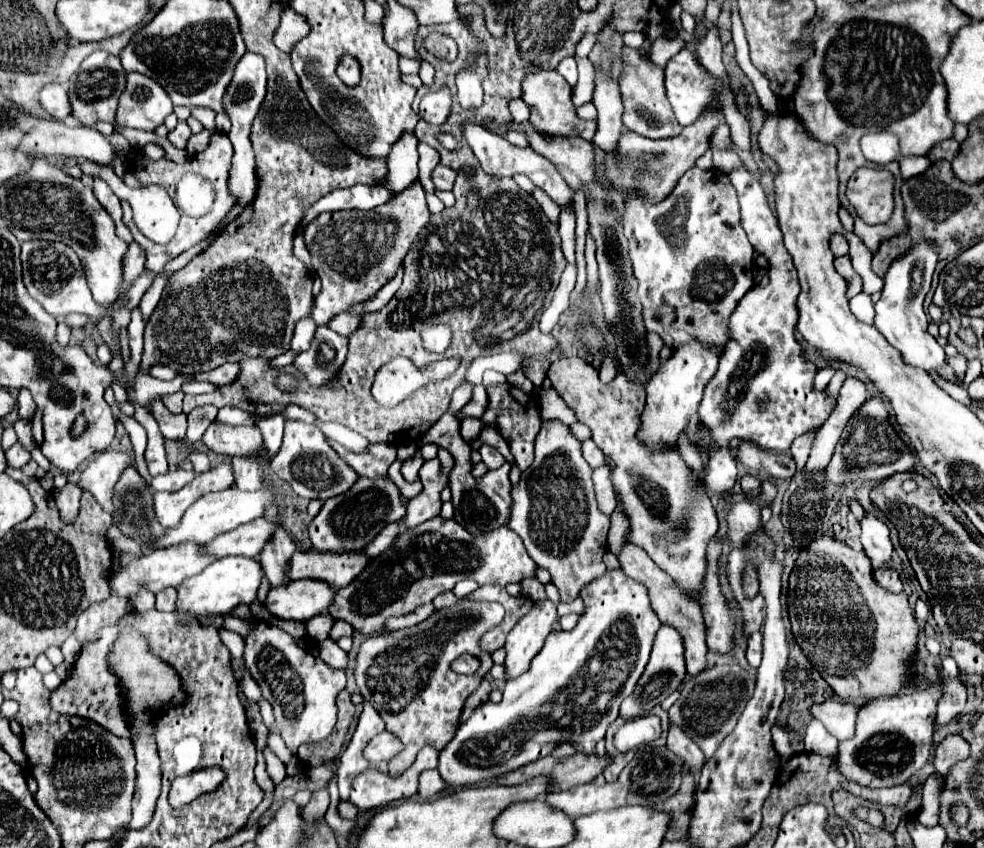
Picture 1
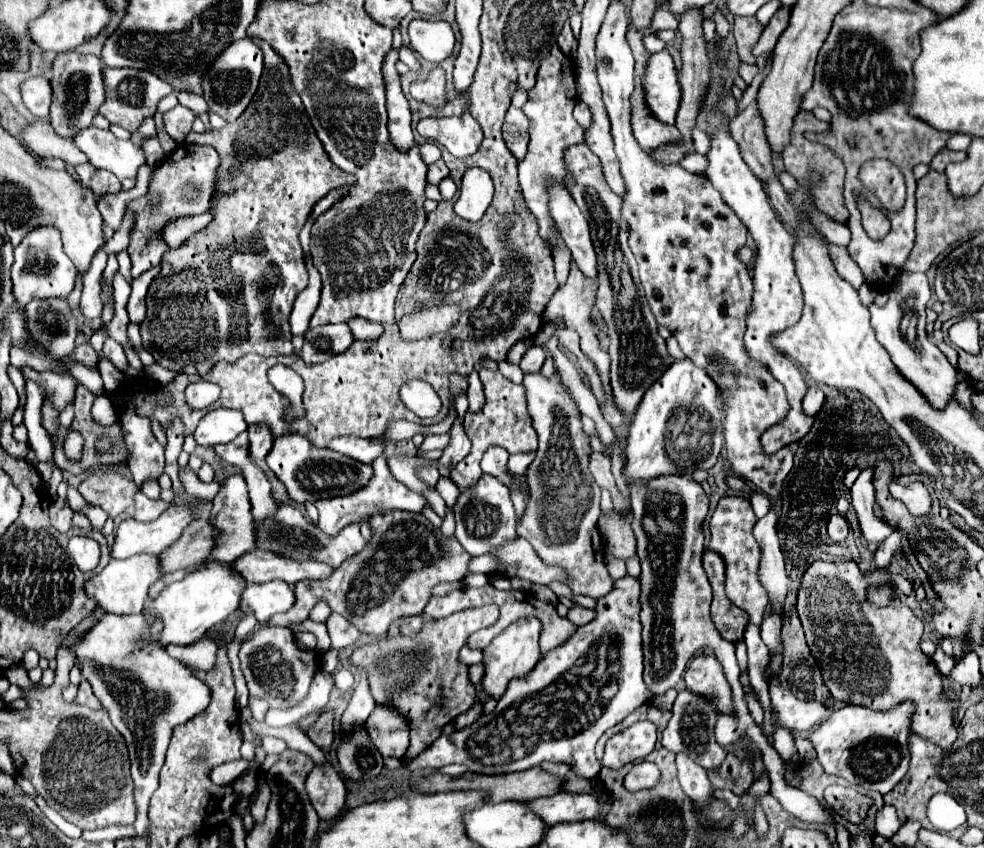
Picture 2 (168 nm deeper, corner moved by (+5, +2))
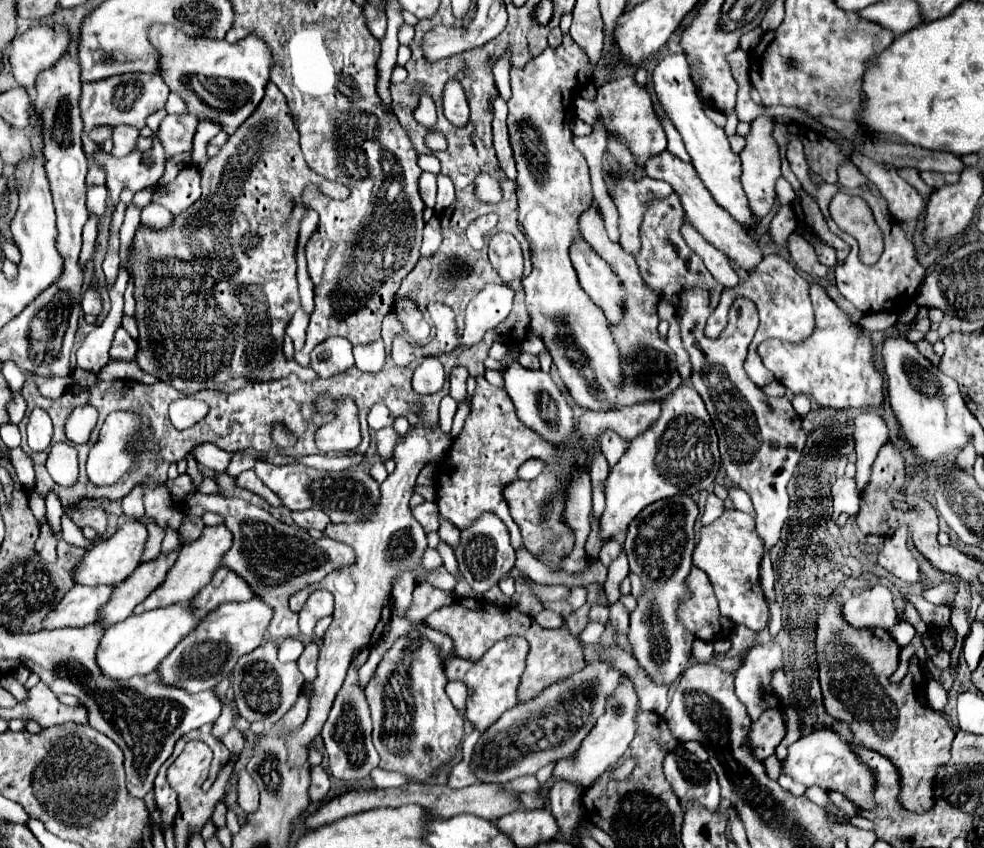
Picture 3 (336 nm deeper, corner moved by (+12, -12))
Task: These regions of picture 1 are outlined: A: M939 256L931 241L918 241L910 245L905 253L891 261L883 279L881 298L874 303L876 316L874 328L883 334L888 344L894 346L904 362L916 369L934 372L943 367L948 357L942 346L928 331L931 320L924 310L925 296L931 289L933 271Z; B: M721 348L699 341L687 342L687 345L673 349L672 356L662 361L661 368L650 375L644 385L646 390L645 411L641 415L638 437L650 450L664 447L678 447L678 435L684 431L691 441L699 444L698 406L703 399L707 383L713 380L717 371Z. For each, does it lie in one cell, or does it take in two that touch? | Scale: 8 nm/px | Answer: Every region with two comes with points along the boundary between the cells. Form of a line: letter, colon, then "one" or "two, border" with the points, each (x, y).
A: one
B: one

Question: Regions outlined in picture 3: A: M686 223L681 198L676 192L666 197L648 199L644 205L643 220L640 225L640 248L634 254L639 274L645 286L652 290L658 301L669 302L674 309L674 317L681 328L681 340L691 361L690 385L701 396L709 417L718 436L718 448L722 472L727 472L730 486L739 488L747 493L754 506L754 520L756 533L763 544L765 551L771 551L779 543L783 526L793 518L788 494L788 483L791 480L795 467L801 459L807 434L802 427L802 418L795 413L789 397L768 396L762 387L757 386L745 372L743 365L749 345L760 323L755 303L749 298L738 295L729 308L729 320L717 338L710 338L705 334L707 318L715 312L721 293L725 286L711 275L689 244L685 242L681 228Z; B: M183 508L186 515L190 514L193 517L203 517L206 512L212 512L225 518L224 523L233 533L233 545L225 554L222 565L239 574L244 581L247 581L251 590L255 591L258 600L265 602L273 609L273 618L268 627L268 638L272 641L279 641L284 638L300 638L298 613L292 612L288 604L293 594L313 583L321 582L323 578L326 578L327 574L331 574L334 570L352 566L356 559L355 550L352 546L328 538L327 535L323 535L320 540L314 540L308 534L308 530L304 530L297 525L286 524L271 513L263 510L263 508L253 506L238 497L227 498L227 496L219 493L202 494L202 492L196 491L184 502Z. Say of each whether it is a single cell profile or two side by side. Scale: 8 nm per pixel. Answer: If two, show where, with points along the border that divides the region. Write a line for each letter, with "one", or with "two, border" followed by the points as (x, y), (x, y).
A: one
B: one

